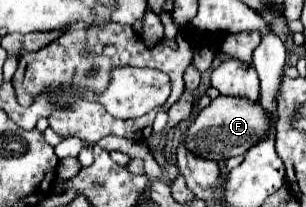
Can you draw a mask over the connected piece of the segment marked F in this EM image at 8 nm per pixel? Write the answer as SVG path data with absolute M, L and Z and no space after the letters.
M218 96L198 112L194 122L184 132L182 140L184 140L184 146L194 156L222 162L224 158L246 154L246 150L252 148L268 132L268 128L270 128L268 114L260 110L258 102L250 104L250 102L240 102L240 98L232 98L232 96Z

